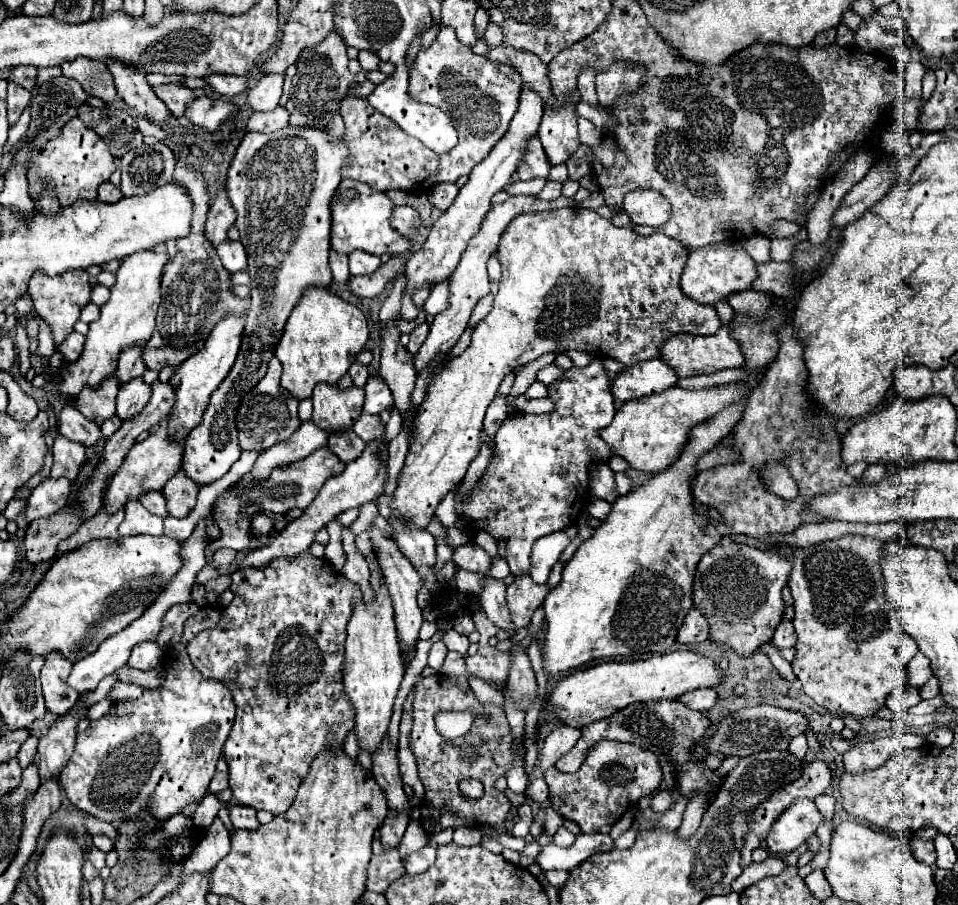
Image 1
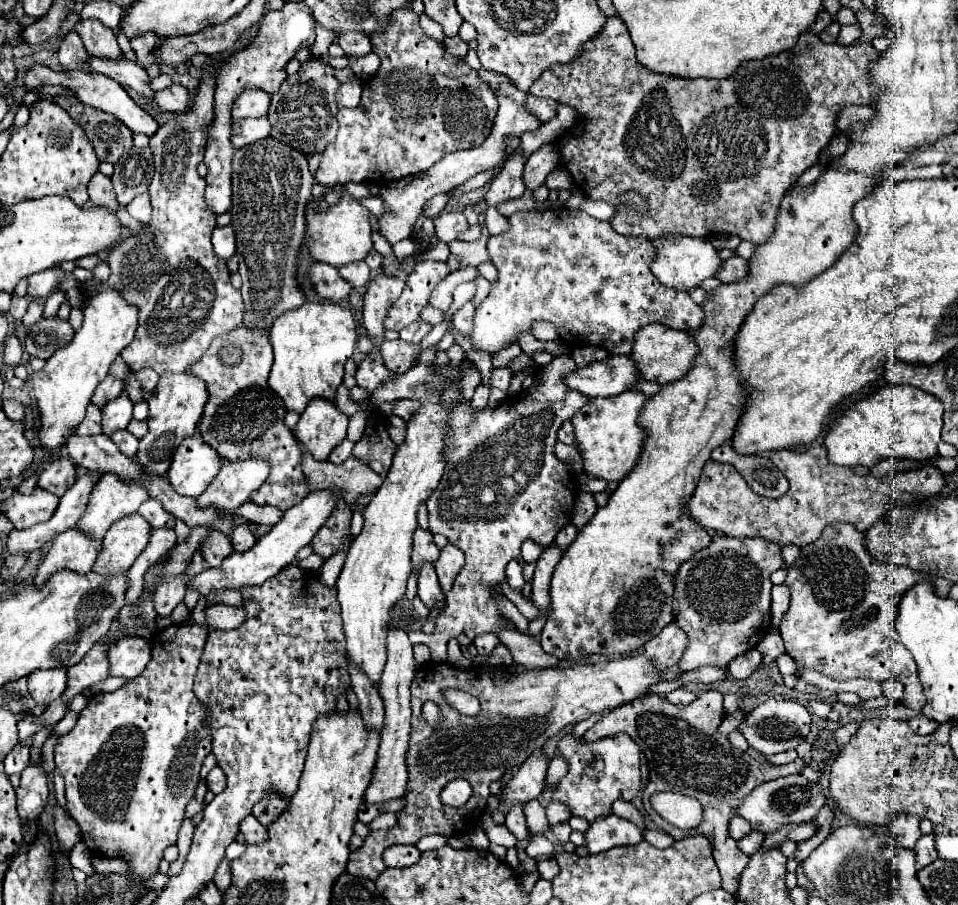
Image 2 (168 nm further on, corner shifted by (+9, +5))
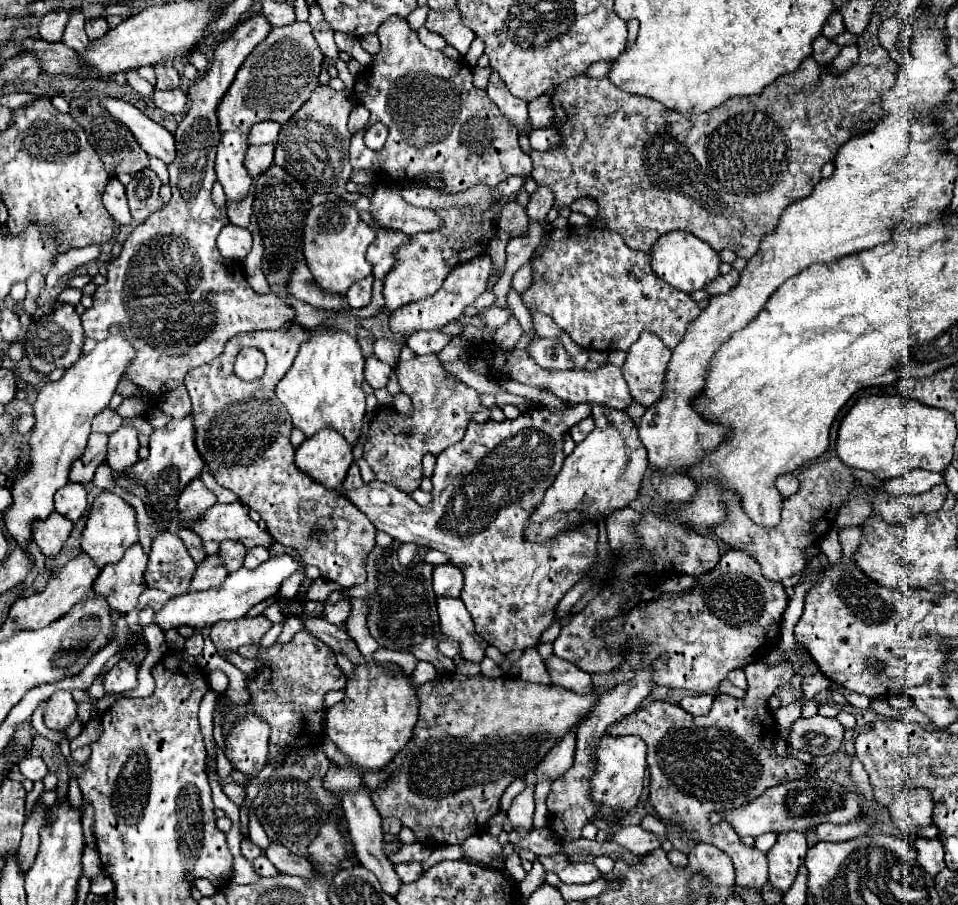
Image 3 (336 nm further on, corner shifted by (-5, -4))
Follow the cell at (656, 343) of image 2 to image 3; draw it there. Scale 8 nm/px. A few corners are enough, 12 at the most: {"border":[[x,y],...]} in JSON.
{"border":[[644,331],[622,373],[632,397],[650,407],[662,397],[672,351]]}

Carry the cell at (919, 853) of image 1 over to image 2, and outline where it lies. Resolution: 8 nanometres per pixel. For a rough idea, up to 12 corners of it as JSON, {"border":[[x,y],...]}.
{"border":[[896,812],[890,830],[904,848],[914,848],[920,818]]}

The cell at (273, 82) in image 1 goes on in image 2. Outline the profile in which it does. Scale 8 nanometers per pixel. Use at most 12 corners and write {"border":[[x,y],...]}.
{"border":[[244,90],[232,108],[234,120],[260,118],[270,94]]}

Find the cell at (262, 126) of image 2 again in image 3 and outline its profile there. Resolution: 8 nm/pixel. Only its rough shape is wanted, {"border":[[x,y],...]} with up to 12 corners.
{"border":[[272,145],[248,147],[244,165],[258,177],[274,161]]}

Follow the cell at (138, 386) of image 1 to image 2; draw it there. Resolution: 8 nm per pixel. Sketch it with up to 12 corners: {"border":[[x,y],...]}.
{"border":[[126,394],[102,410],[102,434],[112,436],[132,420]]}

